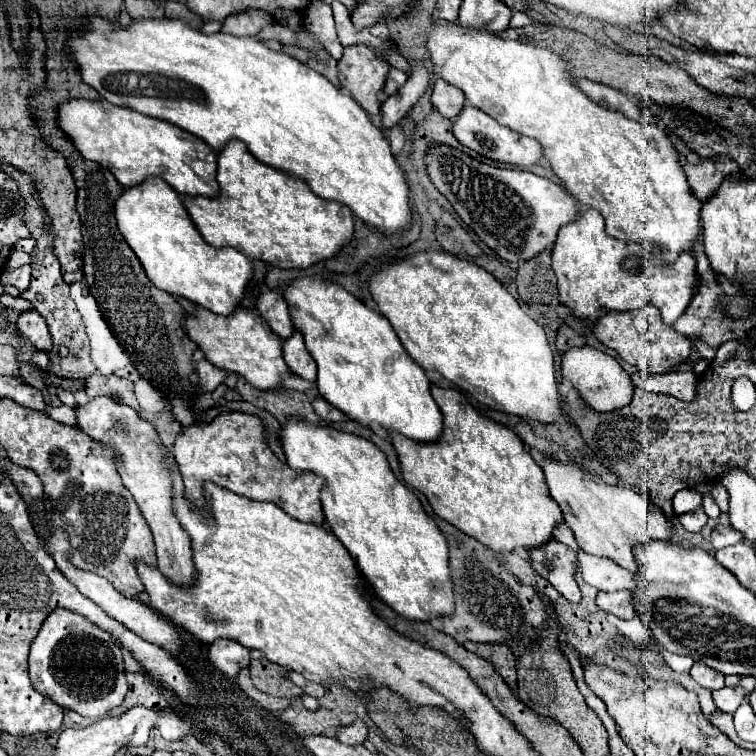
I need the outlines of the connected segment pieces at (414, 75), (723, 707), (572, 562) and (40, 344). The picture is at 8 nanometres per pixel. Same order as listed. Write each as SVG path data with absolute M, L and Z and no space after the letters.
M419 62L411 64L411 74L407 82L397 90L397 94L391 94L381 106L383 126L393 128L403 116L407 116L407 112L417 104L417 100L425 94L427 88L429 88L427 68Z
M725 686L725 688L713 692L713 702L715 702L715 706L721 712L733 714L741 706L743 700L745 700L745 692L741 688L729 688L729 686Z
M553 540L547 546L539 546L529 550L531 566L537 574L547 578L567 600L579 602L581 592L575 582L577 572L577 552L569 546Z
M27 312L27 314L21 314L19 316L19 322L17 322L19 330L31 340L31 344L35 346L35 350L41 350L41 352L51 352L51 334L47 330L47 324L43 320L43 316L39 312Z

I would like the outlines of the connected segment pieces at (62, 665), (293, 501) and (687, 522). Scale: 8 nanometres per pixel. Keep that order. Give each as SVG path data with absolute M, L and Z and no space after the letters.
M53 610L43 622L31 644L29 678L45 698L65 710L93 718L103 718L127 694L119 644L105 630L69 610Z
M229 412L219 414L211 424L183 428L173 444L173 456L185 482L187 500L195 508L203 508L205 500L201 488L205 480L211 480L217 486L249 496L251 500L273 502L301 522L321 524L325 520L321 508L321 490L325 486L323 478L313 472L293 470L281 462L267 444L263 420L255 414Z
M697 510L697 512L685 512L685 514L679 516L679 524L685 530L689 530L689 532L699 532L707 524L707 520L709 520L707 514L701 512L701 510Z

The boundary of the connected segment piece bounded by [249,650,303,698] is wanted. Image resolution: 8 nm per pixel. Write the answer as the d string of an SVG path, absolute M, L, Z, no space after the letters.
M251 650L251 664L249 664L249 670L251 670L251 680L253 684L269 694L269 696L279 696L279 698L293 698L293 696L301 696L303 692L299 690L299 686L293 686L291 682L287 682L283 678L285 670L283 666L275 666L273 662L269 662L261 652L257 650Z

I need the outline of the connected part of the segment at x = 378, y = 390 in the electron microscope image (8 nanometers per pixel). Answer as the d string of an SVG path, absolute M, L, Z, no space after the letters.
M299 278L287 286L283 296L287 298L295 328L303 332L307 350L319 366L317 388L329 404L365 428L379 422L383 430L395 430L421 444L433 444L439 440L443 432L443 416L431 396L431 382L425 370L407 354L395 330L381 314L367 308L345 288L333 282L323 282L321 278Z

